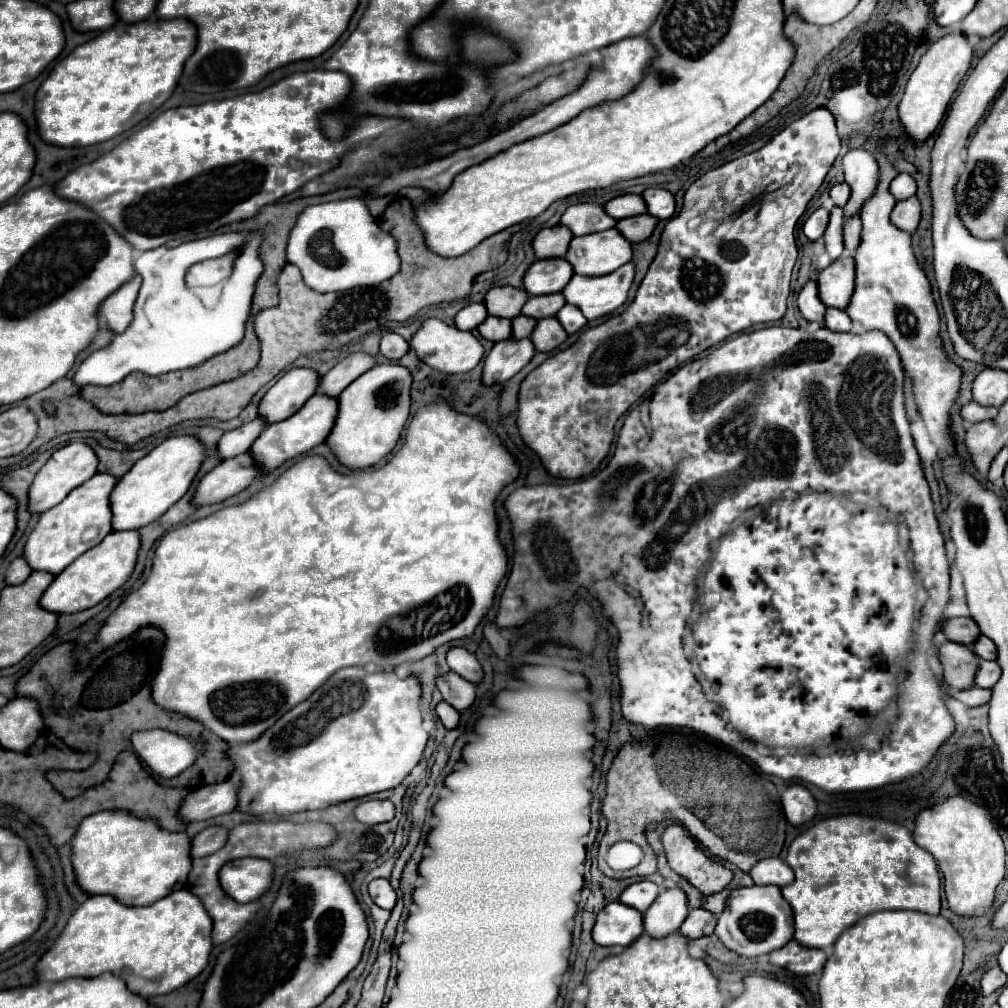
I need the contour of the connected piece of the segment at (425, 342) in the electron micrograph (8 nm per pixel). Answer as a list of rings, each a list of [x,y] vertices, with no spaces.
[[[439,318],[425,320],[425,324],[419,328],[419,332],[413,336],[413,340],[409,344],[425,364],[429,364],[435,370],[441,370],[445,374],[469,372],[481,362],[481,358],[485,354],[485,348],[481,344],[481,340],[473,332],[457,330],[455,326],[449,326]]]

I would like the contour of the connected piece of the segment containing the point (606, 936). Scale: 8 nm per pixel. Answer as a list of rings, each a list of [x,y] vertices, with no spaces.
[[[623,902],[607,904],[593,928],[593,940],[599,946],[629,946],[643,932],[643,916]]]

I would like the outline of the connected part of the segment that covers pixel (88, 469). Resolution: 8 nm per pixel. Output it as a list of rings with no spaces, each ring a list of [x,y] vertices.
[[[73,442],[73,444],[59,448],[57,452],[53,452],[53,456],[47,460],[47,464],[39,470],[39,474],[35,476],[35,480],[29,488],[29,504],[31,504],[29,510],[31,512],[45,512],[45,510],[57,506],[59,502],[65,500],[65,496],[73,488],[87,482],[95,472],[97,472],[97,454],[93,454],[93,448],[89,444]]]

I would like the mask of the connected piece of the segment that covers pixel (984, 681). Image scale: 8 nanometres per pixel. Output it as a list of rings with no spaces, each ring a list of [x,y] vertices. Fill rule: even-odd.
[[[989,660],[979,662],[979,670],[977,670],[977,676],[975,676],[975,686],[993,688],[999,678],[1001,678],[1001,666],[997,666],[997,662],[989,662]]]

